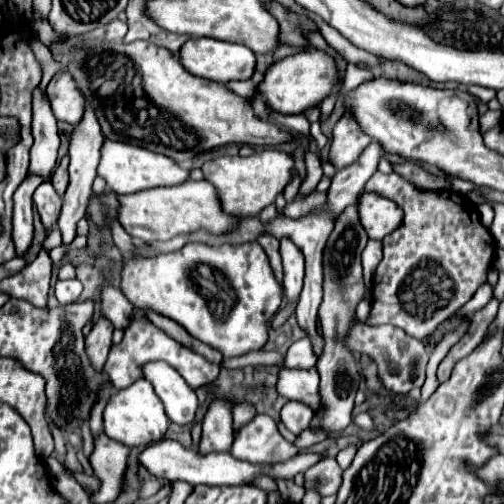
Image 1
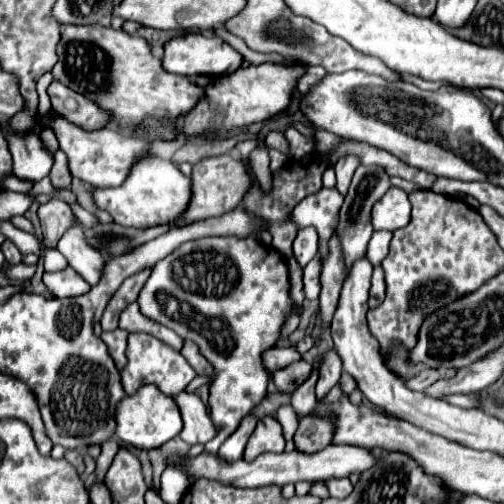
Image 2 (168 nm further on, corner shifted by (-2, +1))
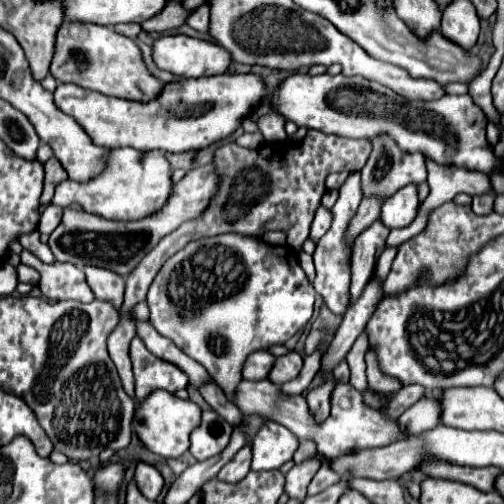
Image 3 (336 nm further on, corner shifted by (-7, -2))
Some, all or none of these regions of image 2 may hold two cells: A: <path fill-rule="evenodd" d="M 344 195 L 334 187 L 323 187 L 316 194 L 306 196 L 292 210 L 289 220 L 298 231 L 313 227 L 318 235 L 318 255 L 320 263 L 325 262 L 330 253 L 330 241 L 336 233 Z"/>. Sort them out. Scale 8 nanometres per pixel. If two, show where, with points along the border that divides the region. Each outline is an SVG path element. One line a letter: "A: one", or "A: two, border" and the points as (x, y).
A: one

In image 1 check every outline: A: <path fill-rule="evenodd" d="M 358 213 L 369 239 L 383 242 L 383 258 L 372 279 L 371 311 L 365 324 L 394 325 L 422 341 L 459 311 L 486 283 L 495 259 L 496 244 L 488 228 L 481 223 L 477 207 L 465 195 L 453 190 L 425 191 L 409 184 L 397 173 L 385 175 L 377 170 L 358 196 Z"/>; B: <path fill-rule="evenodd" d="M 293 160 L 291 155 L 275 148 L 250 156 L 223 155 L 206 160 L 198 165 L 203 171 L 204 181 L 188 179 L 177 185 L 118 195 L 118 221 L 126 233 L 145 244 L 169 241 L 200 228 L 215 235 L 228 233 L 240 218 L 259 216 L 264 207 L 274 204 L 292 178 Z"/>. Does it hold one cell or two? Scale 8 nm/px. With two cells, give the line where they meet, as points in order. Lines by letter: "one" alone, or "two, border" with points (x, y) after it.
A: two, border (364, 192), (374, 191), (380, 195), (387, 196), (403, 211), (400, 224), (382, 240)
B: two, border (205, 180), (213, 185), (220, 209), (227, 215), (238, 219)

